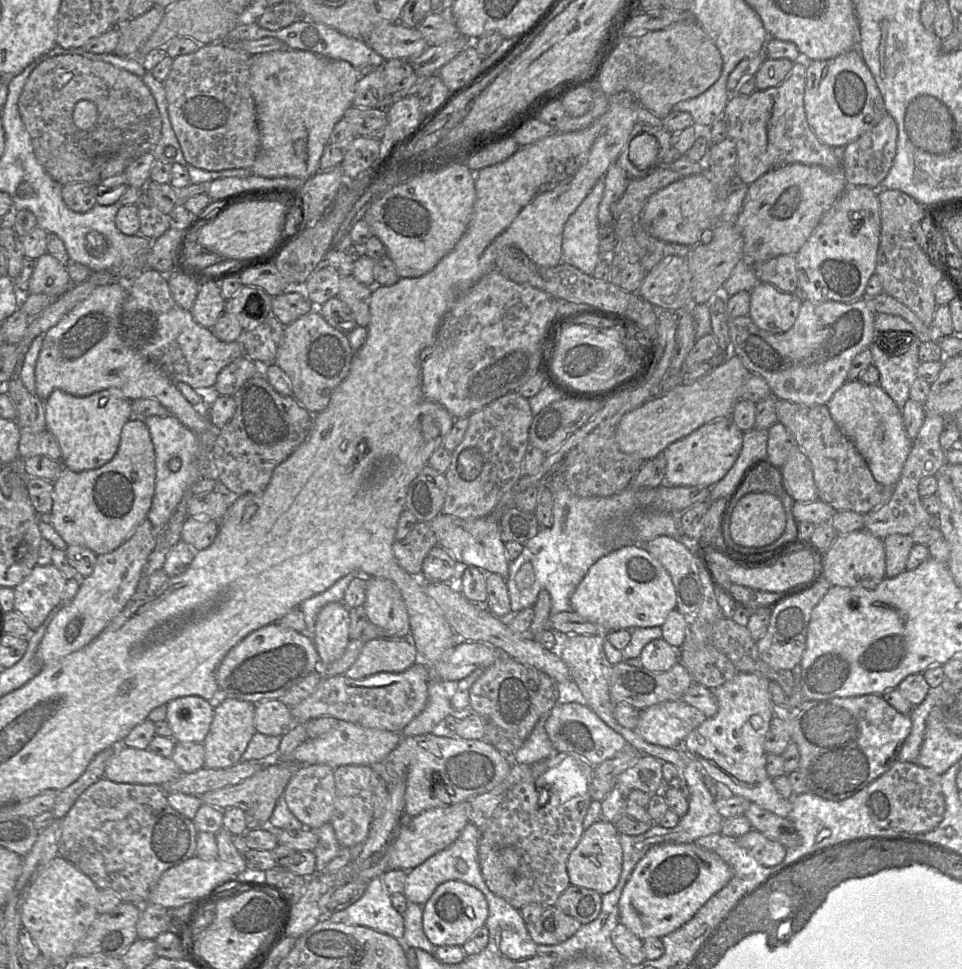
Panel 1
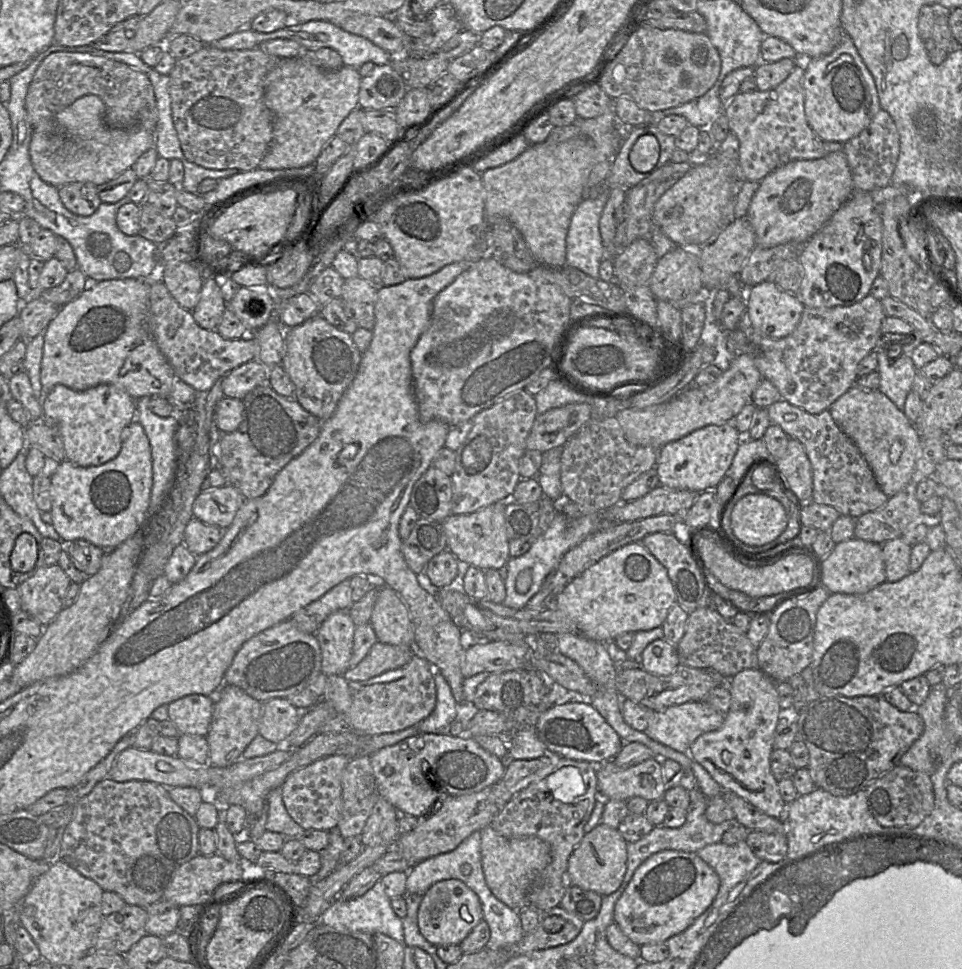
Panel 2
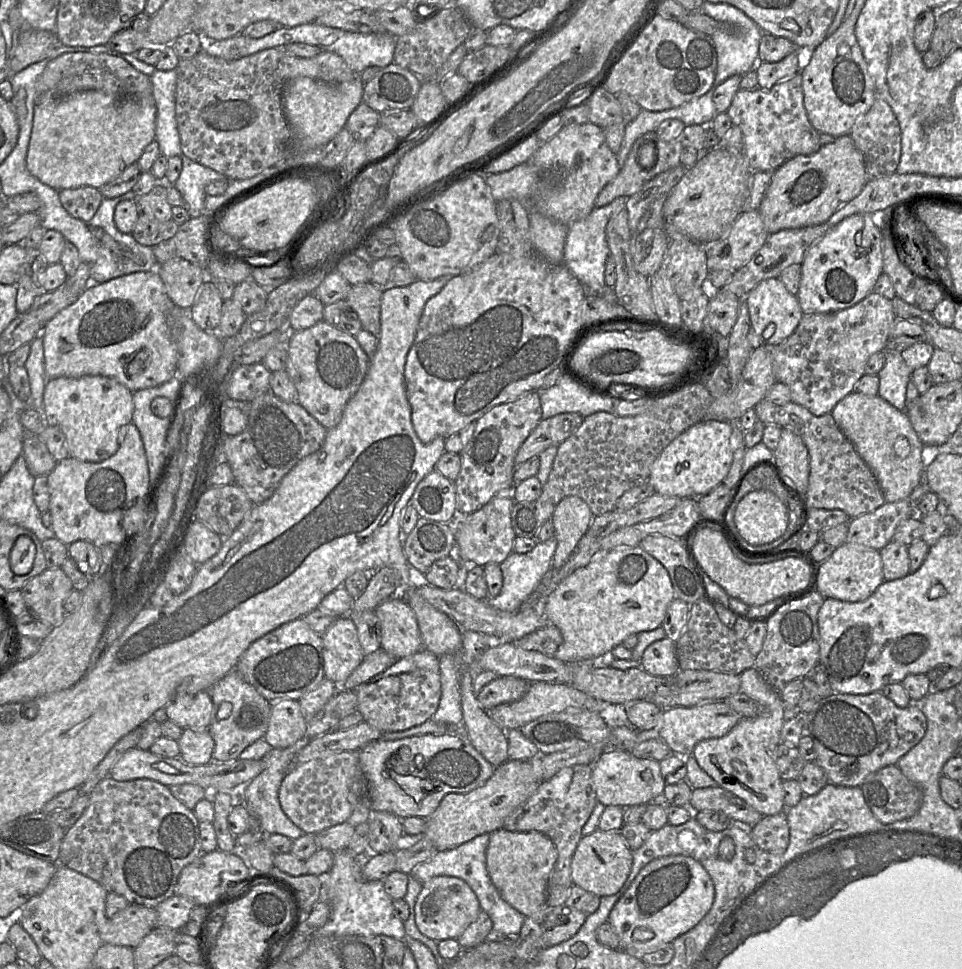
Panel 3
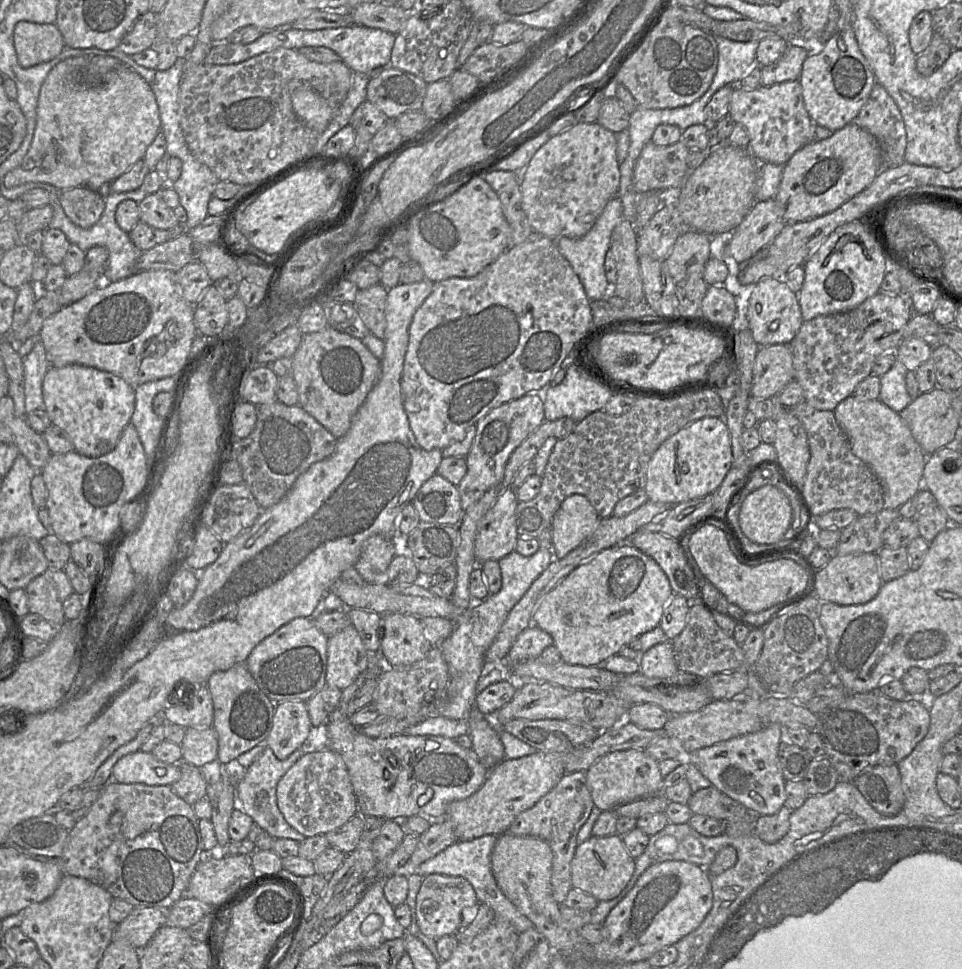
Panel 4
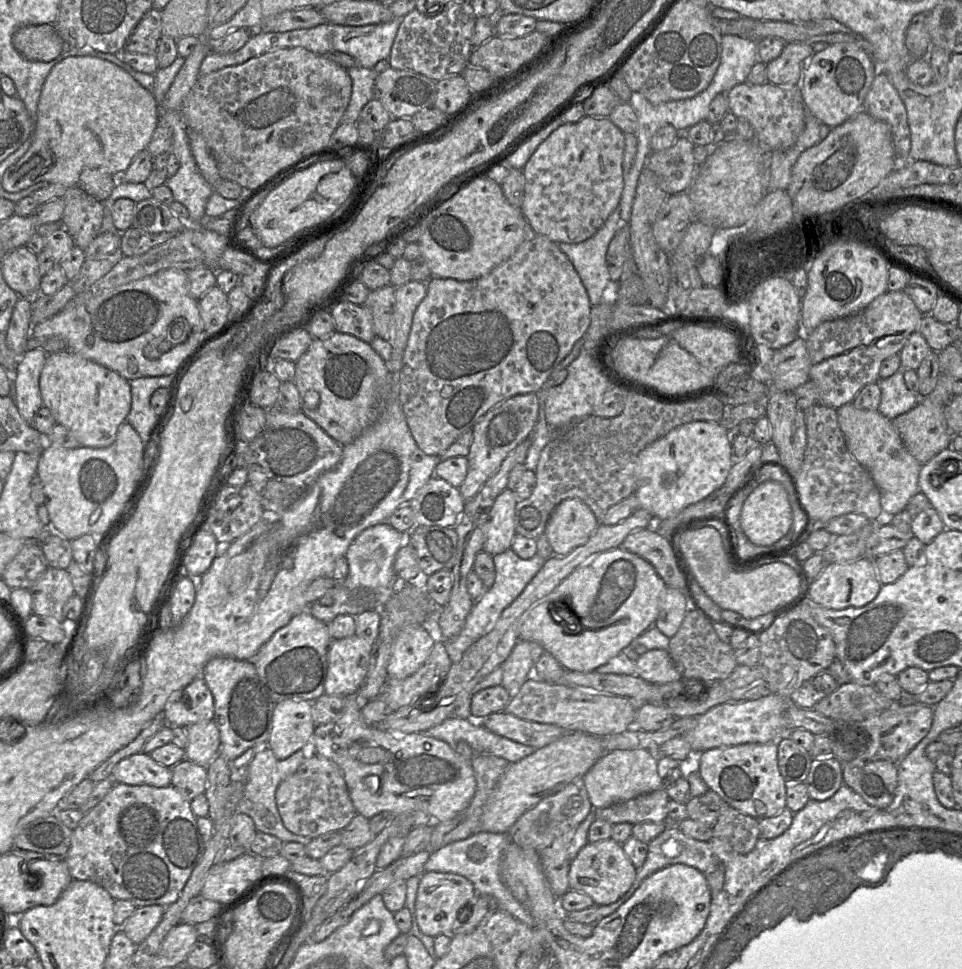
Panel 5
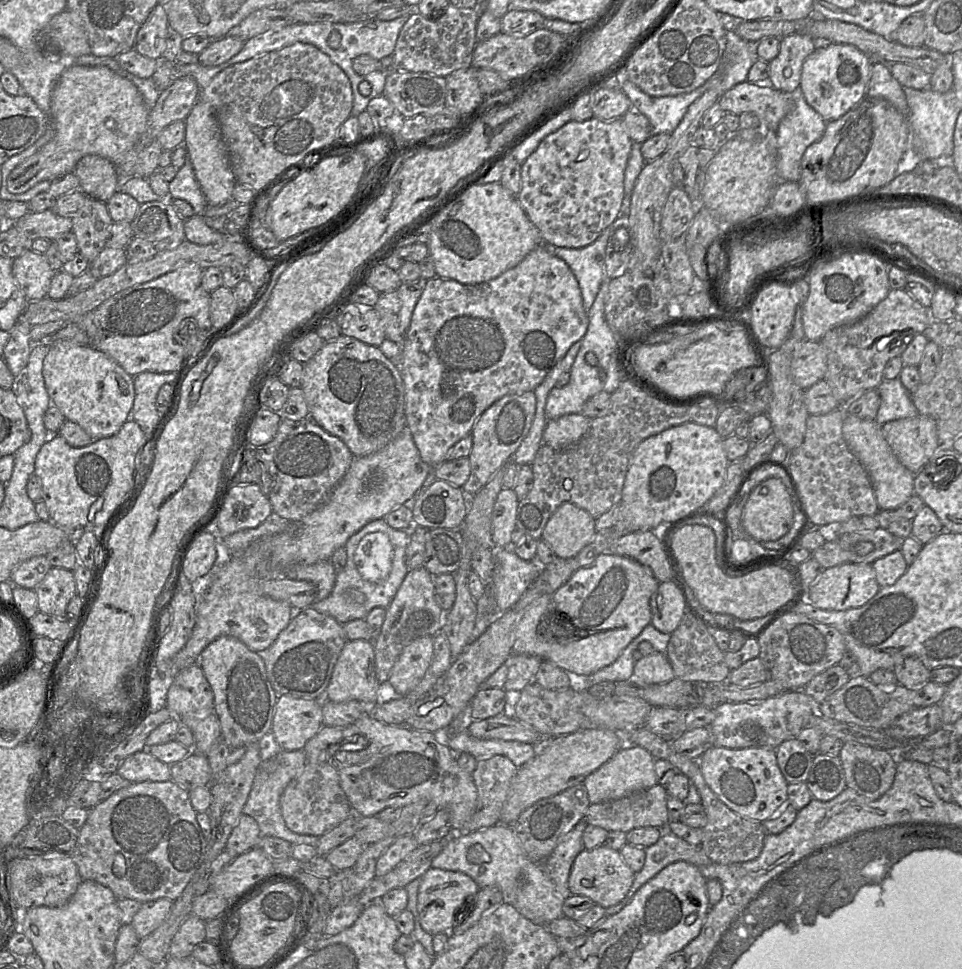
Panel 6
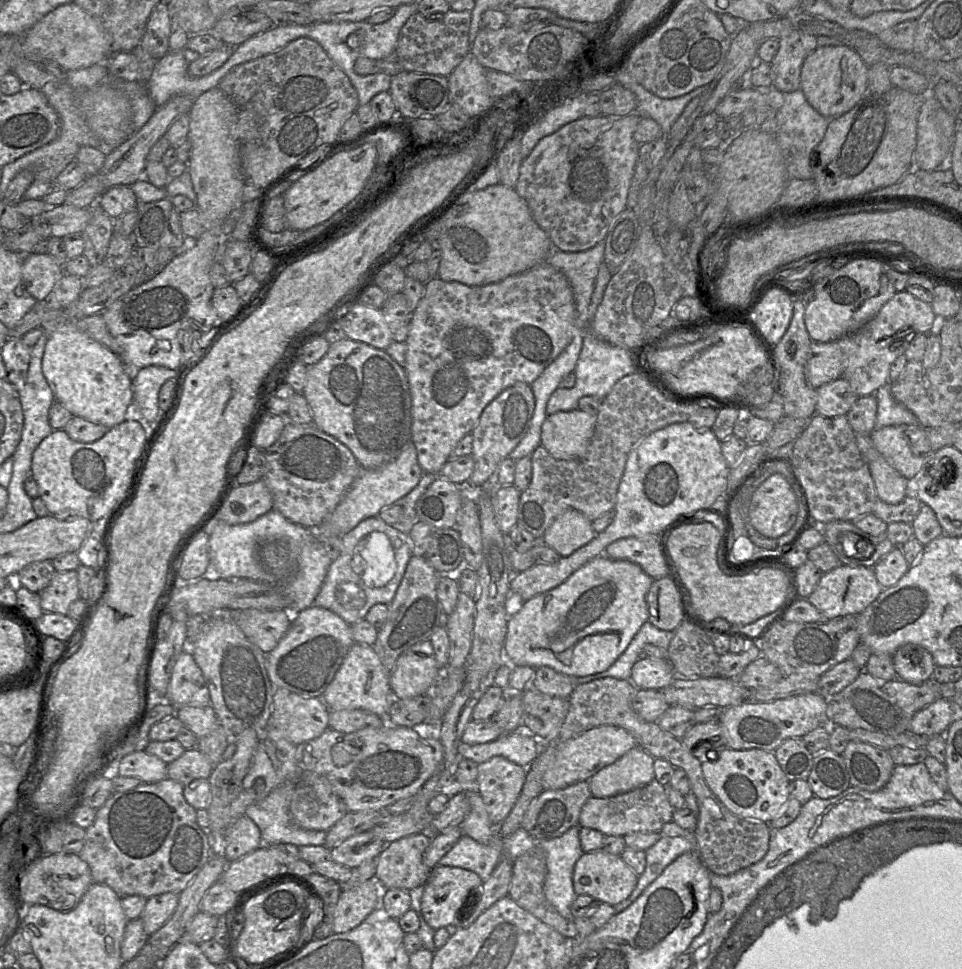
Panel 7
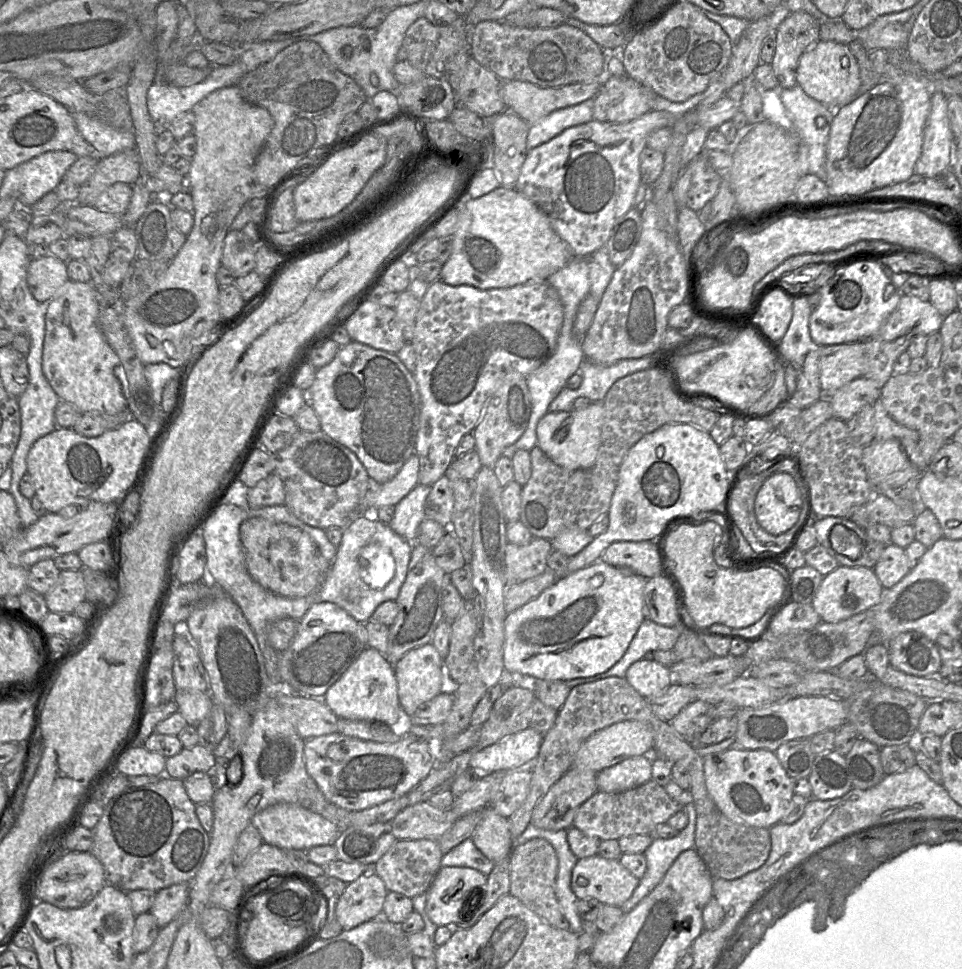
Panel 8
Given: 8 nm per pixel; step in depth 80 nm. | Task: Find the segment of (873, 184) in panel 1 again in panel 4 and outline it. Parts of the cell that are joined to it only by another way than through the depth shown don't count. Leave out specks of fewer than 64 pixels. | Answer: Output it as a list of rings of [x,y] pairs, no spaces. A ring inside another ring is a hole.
[[[875,83],[853,122],[877,139],[883,153],[883,168],[897,167],[905,162],[905,124],[897,104],[882,85]]]

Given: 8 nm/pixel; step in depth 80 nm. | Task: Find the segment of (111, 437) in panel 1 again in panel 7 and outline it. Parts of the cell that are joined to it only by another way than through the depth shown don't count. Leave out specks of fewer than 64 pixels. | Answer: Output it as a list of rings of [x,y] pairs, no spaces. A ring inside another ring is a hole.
[[[48,322],[40,328],[47,334],[42,372],[54,394],[55,401],[61,403],[73,416],[104,425],[108,429],[123,422],[127,408],[133,401],[133,389],[130,371],[120,357],[79,330],[76,322]]]

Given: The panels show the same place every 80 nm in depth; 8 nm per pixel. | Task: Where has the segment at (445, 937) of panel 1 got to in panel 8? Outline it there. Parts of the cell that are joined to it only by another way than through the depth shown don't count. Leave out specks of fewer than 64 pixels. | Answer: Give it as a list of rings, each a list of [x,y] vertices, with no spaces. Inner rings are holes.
[[[441,867],[426,892],[426,913],[428,917],[438,927],[452,926],[455,928],[459,913],[464,917],[474,914],[471,906],[477,902],[476,900],[480,899],[480,895],[477,897],[476,892],[479,892],[479,889],[483,888],[486,882],[487,876],[475,869],[468,867]],[[462,902],[469,902],[471,905],[466,908],[465,903]]]

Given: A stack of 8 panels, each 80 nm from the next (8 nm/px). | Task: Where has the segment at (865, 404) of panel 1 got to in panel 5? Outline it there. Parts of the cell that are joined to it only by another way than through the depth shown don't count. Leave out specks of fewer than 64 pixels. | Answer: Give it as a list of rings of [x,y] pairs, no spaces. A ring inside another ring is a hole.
[[[847,403],[837,409],[837,418],[852,457],[872,476],[880,492],[883,517],[891,517],[905,509],[909,500],[919,492],[922,464],[906,449],[892,421],[878,410],[858,409]]]

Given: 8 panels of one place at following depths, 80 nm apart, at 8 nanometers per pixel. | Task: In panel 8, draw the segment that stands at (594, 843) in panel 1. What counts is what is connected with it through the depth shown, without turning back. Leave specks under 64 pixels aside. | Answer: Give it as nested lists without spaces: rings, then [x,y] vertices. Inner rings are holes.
[[[599,855],[579,859],[572,870],[571,889],[580,900],[594,898],[602,905],[621,907],[633,894],[639,879],[616,859]]]

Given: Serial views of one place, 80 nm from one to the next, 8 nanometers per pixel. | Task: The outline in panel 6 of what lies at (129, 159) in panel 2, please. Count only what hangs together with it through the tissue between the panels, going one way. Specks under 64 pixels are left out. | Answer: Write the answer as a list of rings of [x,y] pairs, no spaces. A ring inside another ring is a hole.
[[[73,65],[63,71],[51,93],[50,121],[55,129],[53,139],[34,155],[12,170],[7,179],[7,189],[12,194],[22,194],[41,181],[74,172],[78,161],[86,155],[98,155],[115,166],[125,161],[125,154],[133,147],[147,126],[150,110],[137,87],[116,74],[107,66]]]

